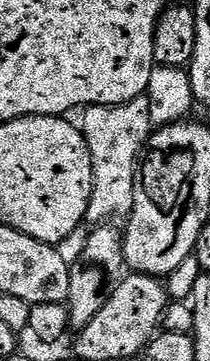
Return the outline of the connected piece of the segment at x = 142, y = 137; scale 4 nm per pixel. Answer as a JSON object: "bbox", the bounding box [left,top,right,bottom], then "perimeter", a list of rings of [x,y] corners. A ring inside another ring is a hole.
{"bbox":[81,94,154,224],"perimeter":[[[144,94],[127,104],[90,105],[83,115],[81,131],[89,146],[94,168],[94,190],[87,207],[86,221],[103,224],[117,220],[113,218],[126,219],[135,205],[139,163],[154,127],[150,100]]]}

